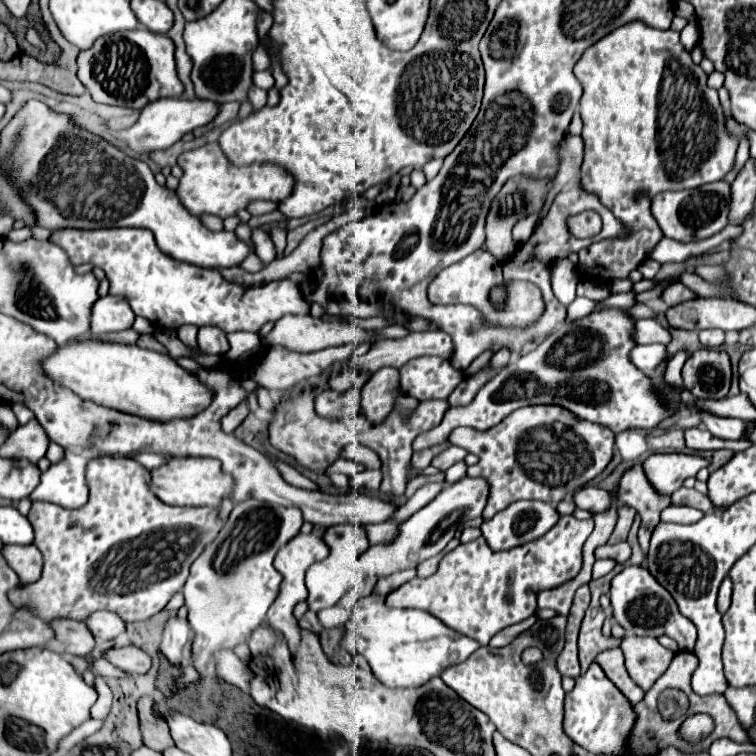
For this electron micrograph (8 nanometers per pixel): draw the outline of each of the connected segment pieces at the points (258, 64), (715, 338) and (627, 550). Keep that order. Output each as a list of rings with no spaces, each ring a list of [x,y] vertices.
[[[259,46],[253,54],[253,68],[255,70],[267,70],[271,66],[271,60],[269,60],[269,54],[265,52],[263,46]]]
[[[701,330],[699,340],[707,348],[719,348],[725,342],[725,332],[721,332],[721,330]]]
[[[621,542],[621,544],[615,544],[615,546],[603,544],[595,550],[595,558],[613,558],[619,564],[623,564],[631,558],[631,546],[627,542]]]

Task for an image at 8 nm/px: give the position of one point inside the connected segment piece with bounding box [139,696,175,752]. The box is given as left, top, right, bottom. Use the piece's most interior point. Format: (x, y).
(155, 732)

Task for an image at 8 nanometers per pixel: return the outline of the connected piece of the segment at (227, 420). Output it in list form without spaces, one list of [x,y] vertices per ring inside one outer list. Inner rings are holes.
[[[243,402],[243,404],[239,404],[237,408],[233,408],[223,420],[221,420],[221,426],[223,426],[223,430],[225,432],[233,432],[245,418],[247,418],[247,414],[249,414],[249,408],[247,408],[247,402]]]

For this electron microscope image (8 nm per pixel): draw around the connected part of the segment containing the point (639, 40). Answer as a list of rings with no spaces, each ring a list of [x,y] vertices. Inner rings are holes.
[[[641,22],[625,24],[617,28],[617,32],[601,38],[581,56],[575,66],[575,76],[583,84],[579,114],[583,118],[585,160],[579,184],[585,192],[595,194],[605,208],[623,220],[623,224],[633,228],[629,240],[605,240],[579,250],[577,270],[587,278],[591,278],[591,274],[601,278],[601,270],[605,276],[603,280],[629,278],[629,272],[637,270],[663,240],[663,232],[651,216],[653,196],[667,190],[689,190],[723,180],[735,166],[739,138],[729,134],[727,116],[717,90],[707,86],[707,72],[691,60],[689,50],[679,40],[679,32],[649,28]]]

